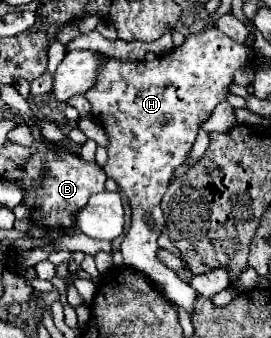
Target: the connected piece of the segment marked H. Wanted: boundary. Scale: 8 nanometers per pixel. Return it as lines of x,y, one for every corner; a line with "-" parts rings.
212,26
196,36
188,36
180,48
174,48
170,54
158,56
152,62
118,62
116,58
108,58
96,84
84,94
92,104
92,116
104,128
120,130
120,140
110,136
112,144
108,144
104,172
126,192
132,208
130,232
124,236
120,248
124,266
148,274
154,284
164,288
168,300
186,308
190,314
196,290
182,282
166,264
158,262
158,236
166,230
160,200
174,178
174,170
186,162
202,122
206,122
212,110
226,100
234,72
246,66
250,56
254,56
252,48
236,44

